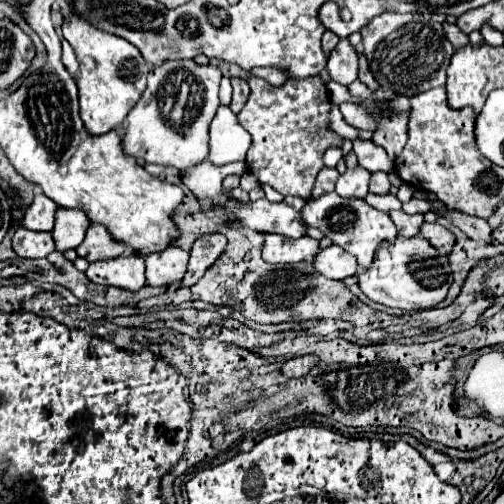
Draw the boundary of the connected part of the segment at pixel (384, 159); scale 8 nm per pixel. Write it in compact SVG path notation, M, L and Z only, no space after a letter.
M354 140L354 154L358 156L358 164L372 174L394 170L394 160L388 158L386 150L372 144L370 140Z

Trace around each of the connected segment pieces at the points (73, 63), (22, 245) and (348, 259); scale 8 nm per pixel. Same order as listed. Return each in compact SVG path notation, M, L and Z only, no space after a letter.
M62 40L62 62L64 62L66 70L76 78L78 76L78 60L74 56L74 50L70 48L70 44L66 40Z
M26 228L16 230L12 238L12 248L18 256L28 258L28 260L46 258L50 252L56 250L50 232L30 232Z
M336 244L324 248L314 258L314 268L322 276L328 276L334 280L344 280L348 276L356 276L356 272L358 272L358 264L356 264L354 256L350 256L346 250L342 250Z

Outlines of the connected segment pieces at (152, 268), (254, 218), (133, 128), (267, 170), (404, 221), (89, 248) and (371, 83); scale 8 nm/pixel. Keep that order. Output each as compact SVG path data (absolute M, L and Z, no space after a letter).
M170 246L164 252L146 256L146 284L148 286L170 286L182 282L186 274L188 252L178 246Z
M266 198L256 202L236 202L234 212L244 226L260 234L280 234L286 238L302 238L306 236L306 222L302 220L302 212L292 206L280 202L272 204Z
M170 60L162 66L152 68L148 74L148 86L140 98L140 102L126 116L126 134L122 140L122 148L132 158L142 158L152 164L174 166L178 170L190 168L208 156L208 126L214 118L218 102L218 86L222 80L222 72L214 66L198 66L194 60Z
M252 76L250 98L238 122L250 132L252 146L248 150L248 170L260 184L272 186L284 196L310 198L316 174L324 168L324 152L332 146L342 146L342 138L330 128L330 98L326 82L320 76L306 80L288 80L284 86L272 86L262 78Z
M392 210L392 212L390 212L390 218L392 218L392 222L396 224L398 234L400 234L400 236L406 236L406 238L416 236L416 234L420 232L422 222L424 222L424 216L422 216L422 214L410 216L410 214L402 212L402 210Z
M92 224L86 232L84 242L76 248L76 254L88 262L98 262L98 260L112 260L118 256L128 256L130 248L114 242L106 228L100 224Z
M360 54L360 76L358 76L358 80L362 80L370 90L378 90L378 82L374 80L374 76L372 76L372 72L370 72L364 54Z

